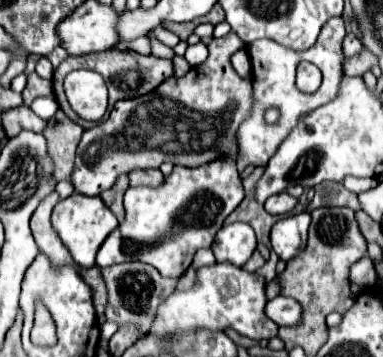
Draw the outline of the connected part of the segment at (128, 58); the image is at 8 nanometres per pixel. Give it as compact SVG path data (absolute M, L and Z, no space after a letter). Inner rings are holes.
M115 48L105 50L105 52L97 52L97 54L85 54L85 56L69 56L65 62L61 62L61 66L55 70L53 74L53 90L55 90L55 98L59 102L59 108L79 126L83 126L85 130L95 126L95 122L87 122L83 118L77 118L73 108L69 106L67 98L59 98L59 94L63 92L63 76L67 76L71 72L71 68L87 68L87 70L95 70L105 78L105 84L109 88L109 110L113 108L113 104L117 100L125 100L125 98L137 98L143 94L149 94L151 90L155 90L163 80L167 80L169 76L173 76L173 62L165 60L165 58L155 58L155 56L141 56L137 52L119 52ZM131 76L131 80L129 80Z

